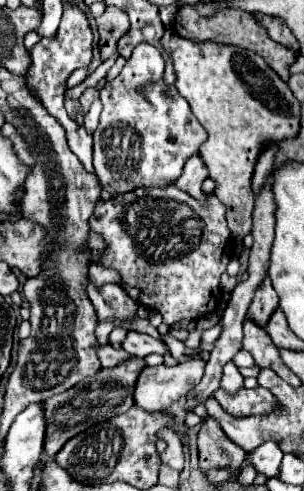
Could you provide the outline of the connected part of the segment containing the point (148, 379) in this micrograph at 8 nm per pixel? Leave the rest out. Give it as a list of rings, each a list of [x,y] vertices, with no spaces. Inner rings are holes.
[[[186,360],[172,368],[164,364],[154,368],[146,366],[136,380],[134,404],[148,412],[160,412],[168,408],[200,382],[204,364],[204,360]]]

